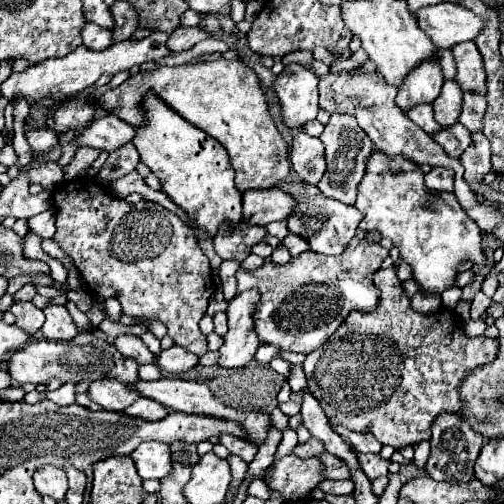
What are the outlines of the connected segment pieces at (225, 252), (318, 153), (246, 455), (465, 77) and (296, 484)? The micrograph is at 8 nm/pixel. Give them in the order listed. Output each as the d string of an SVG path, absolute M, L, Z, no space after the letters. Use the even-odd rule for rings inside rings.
M241 221L237 227L231 225L231 229L221 229L213 239L213 245L221 259L235 259L243 263L243 259L247 259L247 255L251 253L251 247L263 241L265 235L267 231L263 227L255 227Z
M305 131L295 133L291 145L291 165L299 179L309 185L317 185L325 173L323 143L317 137L309 137Z
M221 435L221 445L225 445L229 449L229 453L241 457L245 463L251 463L255 453L257 453L257 447L249 441L243 441L239 437L233 437L233 435Z
M473 41L459 43L453 47L455 63L457 63L457 77L455 81L459 83L461 91L471 91L471 93L487 93L487 83L485 83L485 69L483 69L483 59L475 47Z
M287 455L277 459L263 473L263 481L271 491L281 493L285 501L305 499L309 491L323 481L323 463L315 457L299 459L295 455Z

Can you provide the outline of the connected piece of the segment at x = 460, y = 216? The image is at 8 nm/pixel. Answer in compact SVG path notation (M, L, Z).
M373 151L367 159L367 171L357 187L355 207L365 215L359 227L363 231L381 231L399 249L401 259L411 265L413 279L425 293L441 293L453 287L457 267L473 261L481 269L487 259L481 249L481 231L473 219L467 217L453 193L437 193L425 187L423 171L417 163L403 159L403 155L383 155Z

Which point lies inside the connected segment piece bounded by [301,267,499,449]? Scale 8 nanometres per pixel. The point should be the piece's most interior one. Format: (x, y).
(392, 371)

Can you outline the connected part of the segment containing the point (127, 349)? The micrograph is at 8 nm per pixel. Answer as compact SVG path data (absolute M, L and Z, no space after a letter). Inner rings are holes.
M121 335L113 341L115 349L123 355L123 357L129 357L129 359L135 359L139 365L145 365L145 363L153 363L155 361L155 355L147 349L147 345L135 337L135 335Z

